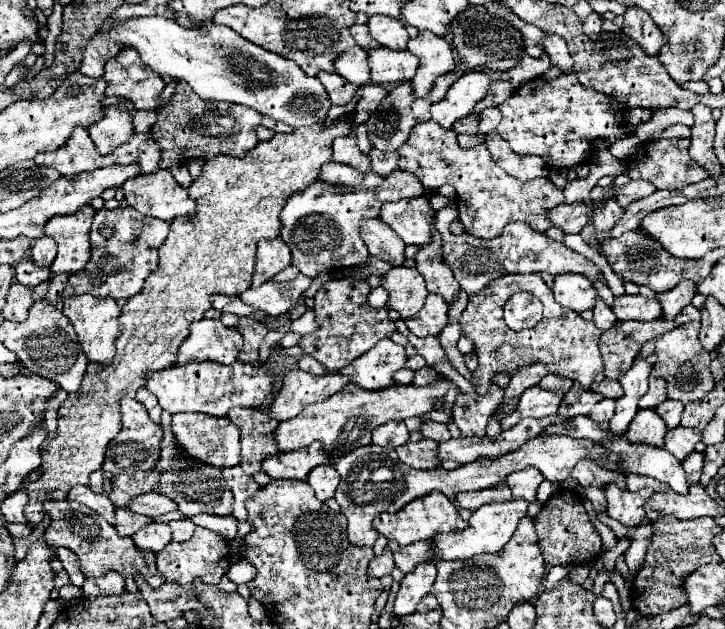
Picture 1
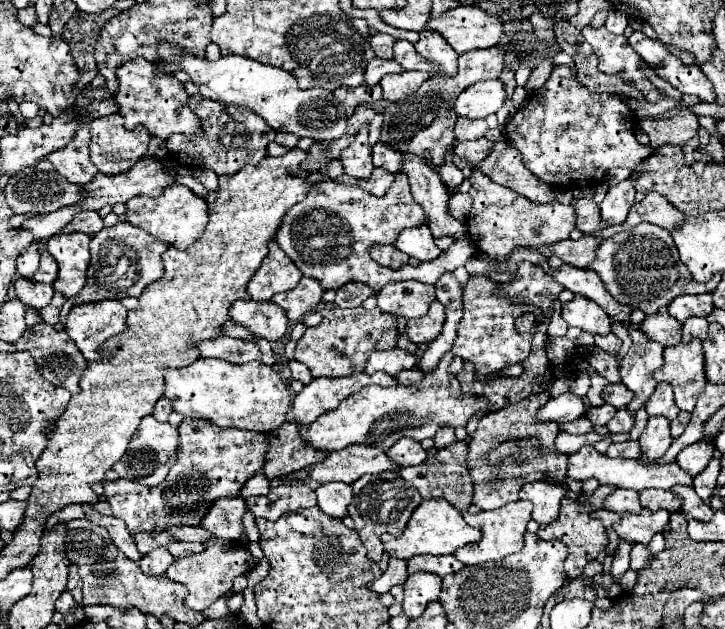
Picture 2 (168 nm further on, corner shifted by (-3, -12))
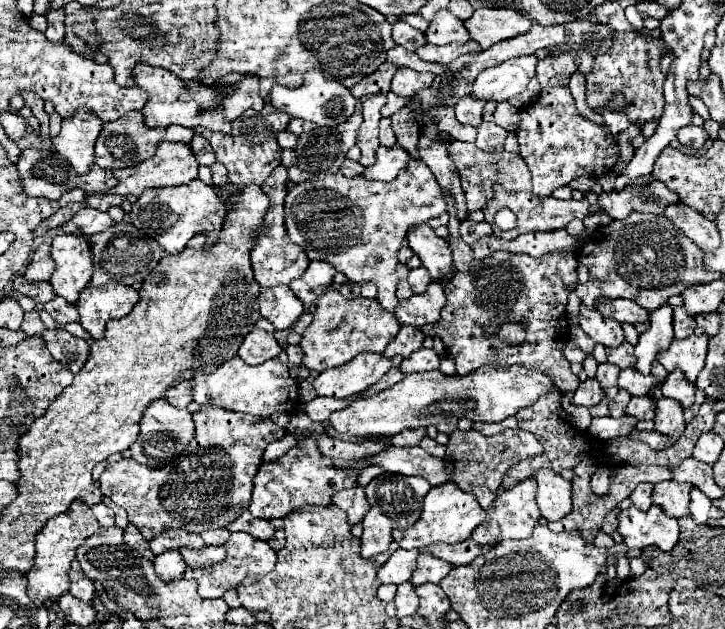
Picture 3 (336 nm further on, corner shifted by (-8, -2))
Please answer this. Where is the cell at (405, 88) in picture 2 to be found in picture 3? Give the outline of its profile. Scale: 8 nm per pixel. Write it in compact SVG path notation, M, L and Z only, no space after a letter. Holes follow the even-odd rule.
M399 68L391 82L391 92L397 96L415 96L419 90L429 88L435 74L419 74L409 68Z

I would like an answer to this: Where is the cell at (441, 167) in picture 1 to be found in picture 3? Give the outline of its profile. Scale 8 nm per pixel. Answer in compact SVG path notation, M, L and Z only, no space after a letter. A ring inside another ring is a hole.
M493 186L493 200L487 204L487 208L483 210L483 214L485 214L485 220L491 224L491 226L495 226L495 214L497 214L497 210L501 210L501 208L509 208L515 216L517 216L517 226L513 228L513 230L509 230L509 232L503 232L503 230L499 230L499 228L493 228L493 232L497 234L497 236L501 236L501 238L507 238L507 240L511 240L511 238L517 238L519 234L525 234L525 232L547 232L547 230L561 230L561 228L565 228L571 220L575 220L575 218L579 218L579 220L583 220L583 218L587 218L589 216L589 202L587 202L587 198L583 198L581 202L577 202L577 200L555 200L553 196L547 196L547 198L541 198L541 196L535 196L533 192L517 192L517 194L507 194L507 190L503 190L503 186Z

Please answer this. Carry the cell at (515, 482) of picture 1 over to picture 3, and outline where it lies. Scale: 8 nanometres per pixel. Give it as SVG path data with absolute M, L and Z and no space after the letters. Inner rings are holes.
M539 470L535 474L537 480L537 504L541 508L543 518L561 520L571 512L571 482L561 478L561 474L553 470Z

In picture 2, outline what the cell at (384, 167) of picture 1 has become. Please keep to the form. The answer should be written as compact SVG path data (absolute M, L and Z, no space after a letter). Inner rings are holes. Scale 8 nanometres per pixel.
M376 142L376 146L372 148L372 158L374 158L376 168L384 168L388 172L398 174L402 168L402 154L380 142Z

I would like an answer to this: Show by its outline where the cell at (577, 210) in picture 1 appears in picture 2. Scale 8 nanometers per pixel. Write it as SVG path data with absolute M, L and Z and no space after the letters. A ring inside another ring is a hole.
M580 198L574 204L574 210L576 210L576 228L582 234L594 234L606 228L606 224L600 220L600 210L594 198Z

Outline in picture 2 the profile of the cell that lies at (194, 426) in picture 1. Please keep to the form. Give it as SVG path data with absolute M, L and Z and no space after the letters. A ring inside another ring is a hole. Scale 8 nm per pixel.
M185 418L178 428L180 446L176 464L170 468L164 482L158 486L140 486L128 480L104 482L106 500L112 506L112 516L122 518L130 534L160 532L168 524L198 526L202 508L208 508L216 496L236 498L244 482L254 476L264 464L264 434L236 428L220 428L202 418Z

